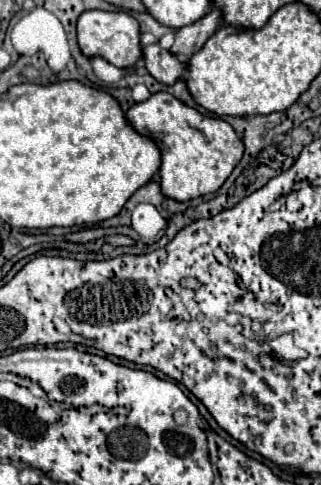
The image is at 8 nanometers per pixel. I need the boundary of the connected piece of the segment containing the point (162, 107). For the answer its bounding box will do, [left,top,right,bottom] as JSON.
[126,91,244,201]

